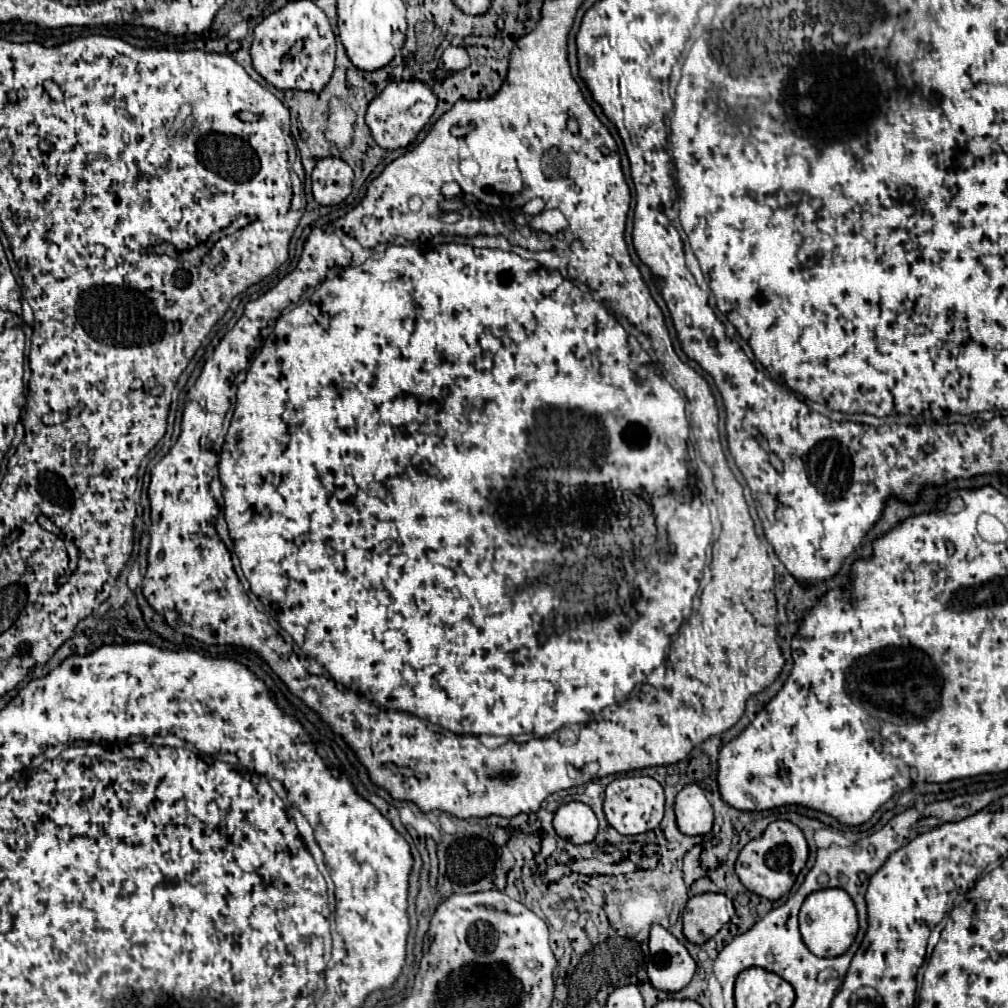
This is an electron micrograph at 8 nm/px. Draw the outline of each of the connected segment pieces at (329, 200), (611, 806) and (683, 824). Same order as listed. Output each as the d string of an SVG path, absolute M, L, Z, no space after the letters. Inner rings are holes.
M320 159L312 171L312 195L320 205L338 205L350 195L352 181L354 173L346 161Z
M644 775L618 777L606 787L604 813L608 823L622 835L638 835L652 831L660 825L664 815L664 789L652 777L644 777Z
M686 785L674 803L676 823L684 835L706 835L714 825L714 811L698 785Z

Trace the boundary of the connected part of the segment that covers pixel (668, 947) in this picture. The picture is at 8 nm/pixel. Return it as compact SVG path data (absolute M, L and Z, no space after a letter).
M654 925L650 931L648 979L652 987L668 993L684 989L696 971L696 963L686 947L664 927Z

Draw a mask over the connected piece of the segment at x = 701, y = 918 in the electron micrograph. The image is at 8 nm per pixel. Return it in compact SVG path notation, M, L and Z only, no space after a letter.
M702 893L694 895L684 907L684 937L702 945L712 939L722 925L734 917L734 905L724 893Z

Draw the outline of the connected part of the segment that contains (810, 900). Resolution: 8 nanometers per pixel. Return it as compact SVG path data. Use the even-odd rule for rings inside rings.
M822 889L810 893L800 907L800 933L810 953L818 957L838 957L854 941L858 933L856 907L844 889Z

